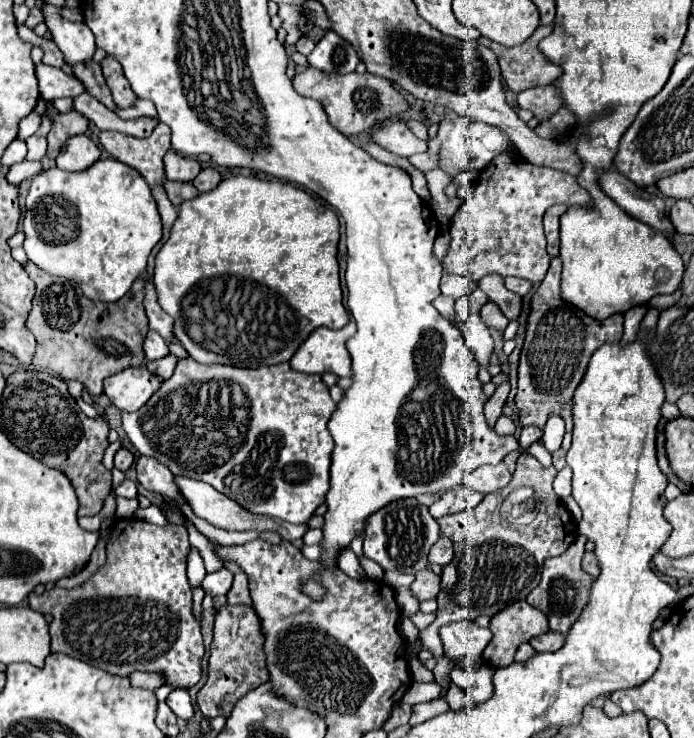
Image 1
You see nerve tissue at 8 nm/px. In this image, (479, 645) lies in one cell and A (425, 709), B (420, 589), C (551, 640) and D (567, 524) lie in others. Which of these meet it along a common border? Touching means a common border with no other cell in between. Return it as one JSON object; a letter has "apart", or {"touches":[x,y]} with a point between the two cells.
{"A":"apart","B":"apart","C":"apart","D":{"touches":[440,636]}}

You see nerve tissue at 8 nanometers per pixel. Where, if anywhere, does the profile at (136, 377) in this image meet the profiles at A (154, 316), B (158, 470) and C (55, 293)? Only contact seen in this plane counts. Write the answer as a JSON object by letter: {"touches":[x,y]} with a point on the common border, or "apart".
{"A":"apart","B":"apart","C":{"touches":[117,373]}}

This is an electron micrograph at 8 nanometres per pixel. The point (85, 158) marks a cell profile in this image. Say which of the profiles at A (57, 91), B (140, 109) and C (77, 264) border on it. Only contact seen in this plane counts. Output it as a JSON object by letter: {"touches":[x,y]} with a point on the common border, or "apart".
{"A":"apart","B":"apart","C":{"touches":[76,171]}}

